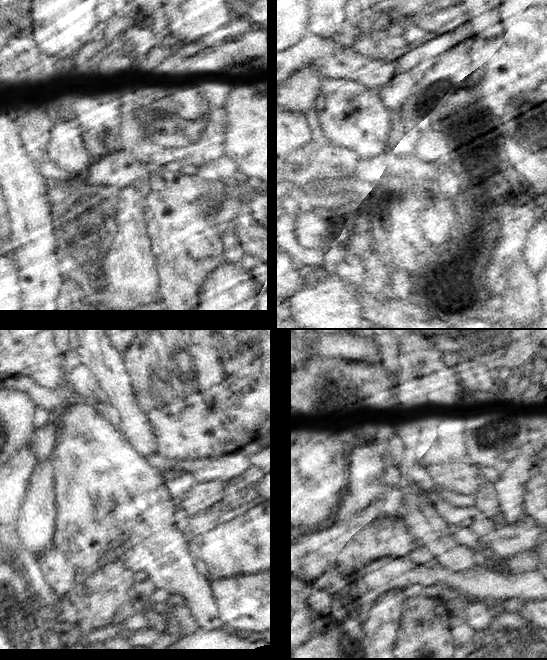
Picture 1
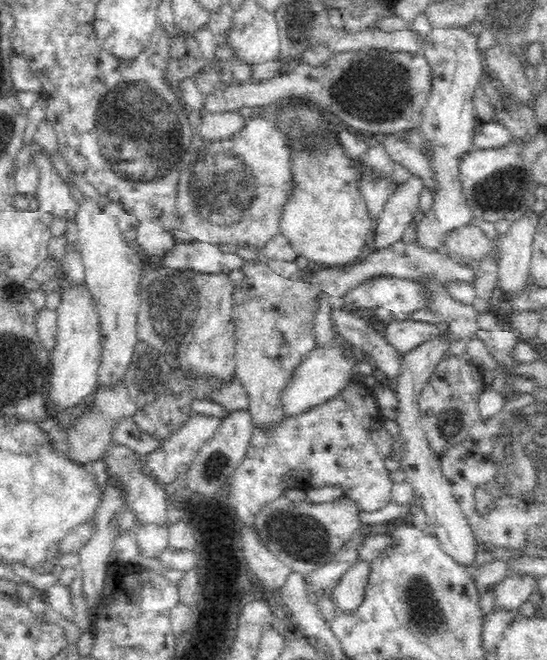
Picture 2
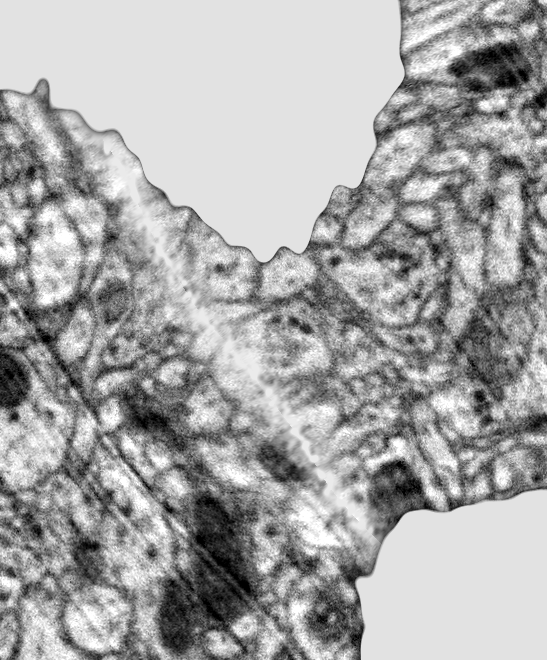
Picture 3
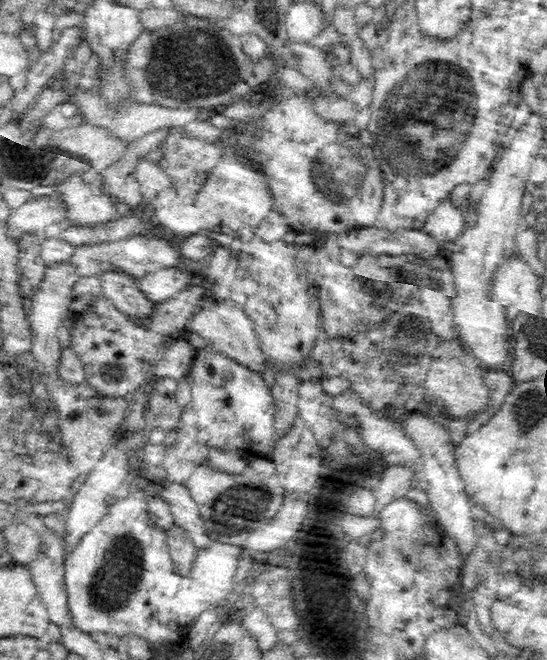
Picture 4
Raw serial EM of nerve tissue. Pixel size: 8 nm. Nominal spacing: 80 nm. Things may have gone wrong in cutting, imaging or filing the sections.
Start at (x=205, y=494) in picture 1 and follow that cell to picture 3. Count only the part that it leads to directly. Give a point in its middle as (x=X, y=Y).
(x=502, y=470)

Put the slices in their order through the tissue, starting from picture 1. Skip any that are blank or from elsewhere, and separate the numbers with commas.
1, 2, 4, 3

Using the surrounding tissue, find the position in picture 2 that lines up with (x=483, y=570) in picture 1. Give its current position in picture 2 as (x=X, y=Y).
(x=515, y=341)

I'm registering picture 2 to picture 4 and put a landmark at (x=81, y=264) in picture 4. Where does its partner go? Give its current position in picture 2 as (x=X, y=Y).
(x=436, y=299)

